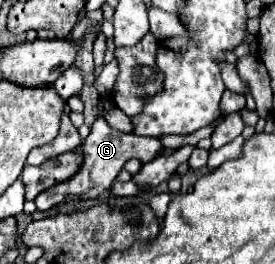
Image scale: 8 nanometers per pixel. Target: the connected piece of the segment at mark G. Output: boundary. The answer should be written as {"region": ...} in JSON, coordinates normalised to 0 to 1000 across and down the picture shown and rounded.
{"region":[[[345,439],[331,508],[302,538],[302,568],[309,568],[309,614],[302,614],[302,644],[287,644],[287,667],[273,667],[273,682],[258,682],[244,697],[207,697],[200,712],[178,712],[171,727],[156,727],[156,742],[135,742],[135,758],[127,758],[135,795],[171,803],[171,795],[185,795],[229,765],[273,758],[273,750],[324,758],[324,750],[367,742],[375,727],[389,727],[404,712],[404,697],[433,667],[433,652],[462,606],[505,598],[520,621],[535,621],[593,583],[593,545],[578,530],[535,530],[527,515],[447,508],[433,492],[411,492],[389,477],[389,462],[367,439]]]}

